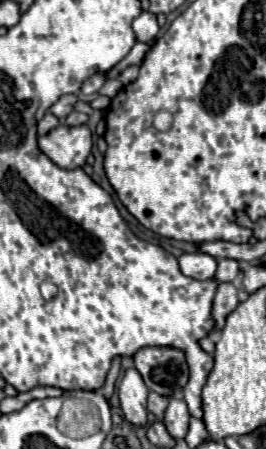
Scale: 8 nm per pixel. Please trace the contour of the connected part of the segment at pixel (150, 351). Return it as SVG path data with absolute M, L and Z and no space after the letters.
M141 348L133 356L135 368L143 376L149 390L173 396L187 384L189 370L181 350L175 348Z

